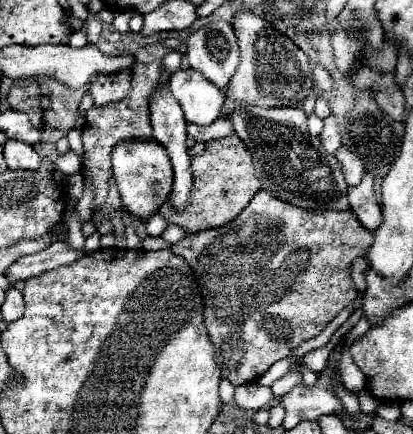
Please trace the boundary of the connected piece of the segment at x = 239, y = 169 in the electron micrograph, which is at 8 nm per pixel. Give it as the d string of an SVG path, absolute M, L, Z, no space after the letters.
M228 135L224 139L216 139L206 143L202 155L192 159L192 173L194 173L194 187L190 207L184 213L172 211L170 203L160 211L170 223L180 225L188 233L198 233L214 227L222 227L238 217L238 213L250 203L250 199L258 193L260 183L254 175L254 165L250 153L242 139L236 135Z

